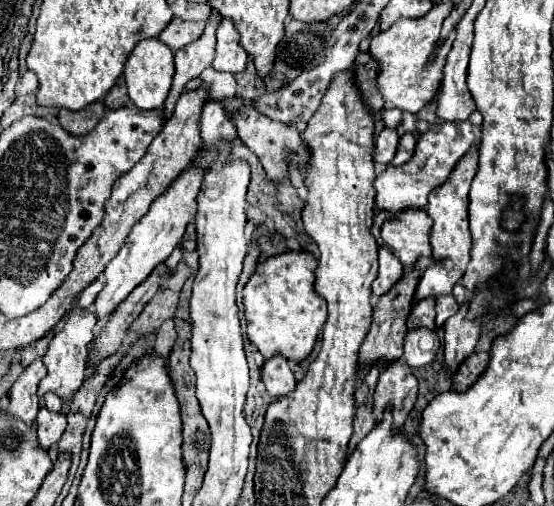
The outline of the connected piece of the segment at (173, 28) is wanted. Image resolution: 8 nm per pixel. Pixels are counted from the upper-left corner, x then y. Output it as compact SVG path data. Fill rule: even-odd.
M174 17L166 25L166 29L160 33L160 41L166 43L172 51L178 51L184 45L196 41L202 35L204 25L206 25L204 21L184 21L184 19Z

